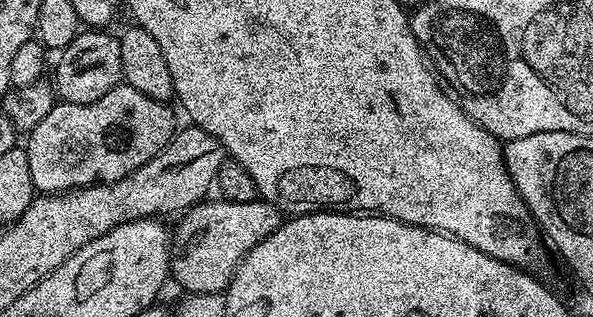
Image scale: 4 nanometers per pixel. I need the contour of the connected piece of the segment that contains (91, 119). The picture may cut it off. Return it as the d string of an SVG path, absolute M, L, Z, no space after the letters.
M126 84L114 86L101 100L93 100L93 104L73 104L60 101L26 135L25 149L29 156L29 173L33 175L36 191L44 194L61 194L64 190L74 190L80 186L98 186L100 182L116 182L129 176L141 164L153 160L161 148L170 144L177 132L175 114L166 102L158 102L145 92L137 92L137 88Z

